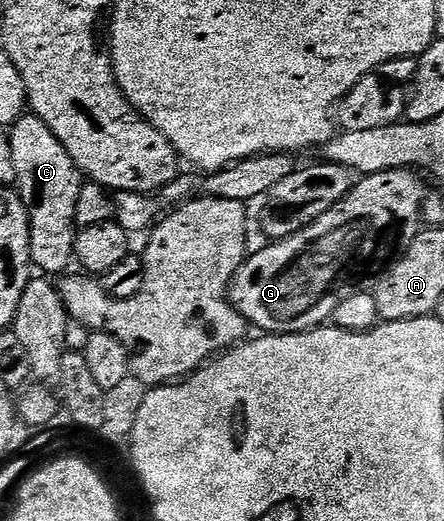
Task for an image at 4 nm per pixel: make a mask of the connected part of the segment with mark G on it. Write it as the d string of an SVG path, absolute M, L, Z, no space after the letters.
M393 169L392 171L380 171L379 173L367 173L358 181L357 185L342 201L336 203L331 209L319 216L318 221L309 222L305 227L297 230L293 235L283 239L275 240L274 245L270 245L267 249L262 249L259 253L251 252L246 260L242 262L238 274L234 276L232 282L232 300L238 312L246 318L251 326L254 325L266 335L276 333L306 333L309 329L316 329L325 326L331 320L332 315L336 311L336 307L340 307L340 303L344 303L344 299L348 299L348 295L356 295L359 291L365 290L366 285L375 280L395 260L399 251L405 250L414 241L420 232L420 224L418 225L417 217L421 218L424 213L424 206L428 200L428 188L422 182L423 174L413 169Z

